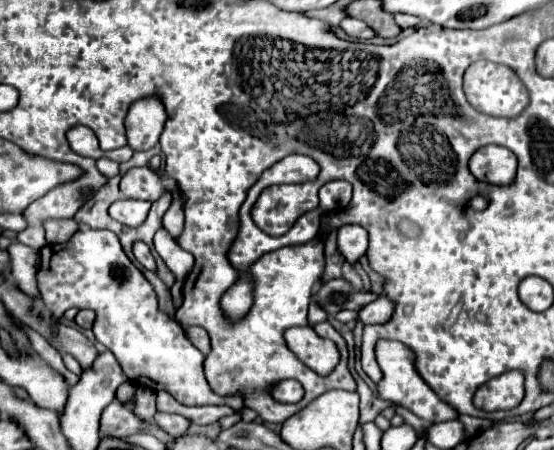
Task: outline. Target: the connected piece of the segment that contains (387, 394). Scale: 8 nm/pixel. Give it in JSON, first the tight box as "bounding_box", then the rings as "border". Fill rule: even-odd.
{"bounding_box":[377,342,459,422],"border":[[[379,342],[377,344],[377,358],[379,358],[379,366],[383,370],[383,378],[381,382],[377,384],[377,394],[381,400],[387,400],[395,406],[403,406],[407,410],[411,410],[415,416],[423,418],[423,420],[429,420],[429,422],[445,422],[445,420],[455,420],[459,414],[445,402],[441,402],[437,398],[437,394],[421,380],[421,376],[417,374],[411,358],[413,354],[409,352],[407,346],[403,346],[401,342]]]}

